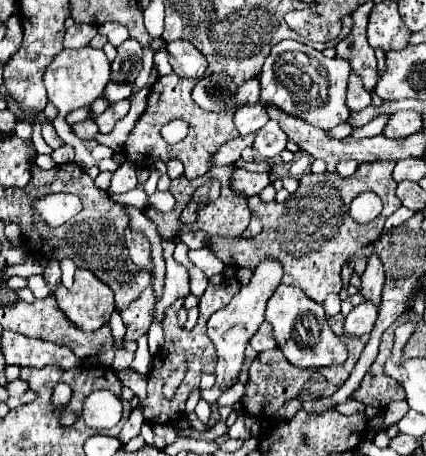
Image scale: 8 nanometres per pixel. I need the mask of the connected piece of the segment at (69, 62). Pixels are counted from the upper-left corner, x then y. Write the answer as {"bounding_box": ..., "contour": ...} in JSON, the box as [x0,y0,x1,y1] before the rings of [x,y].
{"bounding_box":[45,47,111,169],"contour":[[[83,47],[83,49],[63,49],[53,63],[47,67],[45,71],[45,87],[49,93],[49,101],[59,109],[59,115],[51,121],[55,131],[61,135],[61,139],[69,145],[75,147],[75,163],[83,169],[89,167],[97,167],[97,161],[91,157],[91,153],[87,151],[87,147],[83,145],[81,139],[69,137],[71,129],[65,123],[65,115],[69,115],[71,111],[79,109],[79,107],[89,107],[105,89],[105,85],[109,83],[109,75],[111,75],[111,63],[105,57],[103,49],[93,49],[93,47]]]}

